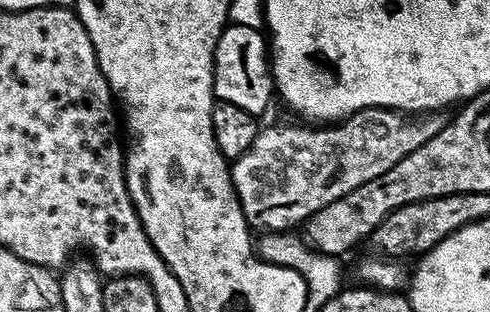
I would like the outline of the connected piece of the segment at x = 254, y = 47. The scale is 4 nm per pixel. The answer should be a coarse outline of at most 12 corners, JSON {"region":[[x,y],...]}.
{"region":[[230,23],[214,98],[262,117],[276,95],[268,39]]}

